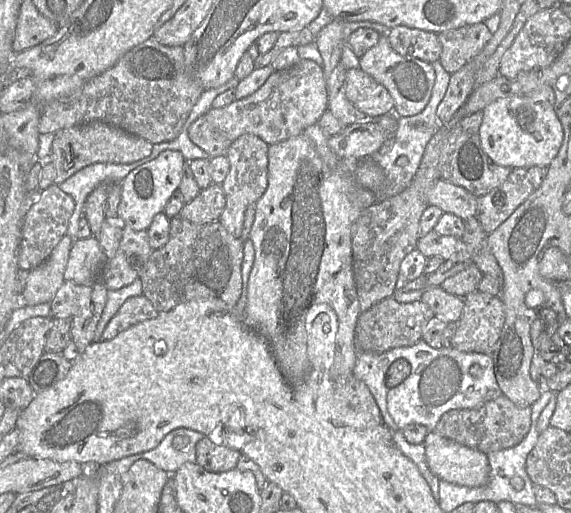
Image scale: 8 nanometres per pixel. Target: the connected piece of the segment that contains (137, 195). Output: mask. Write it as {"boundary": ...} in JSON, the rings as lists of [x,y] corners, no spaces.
{"boundary":[[[164,150],[153,160],[132,170],[121,182],[121,200],[118,206],[118,220],[121,224],[128,226],[135,231],[147,231],[154,216],[164,211],[168,200],[178,189],[182,178],[184,164],[185,158],[180,151]]]}

